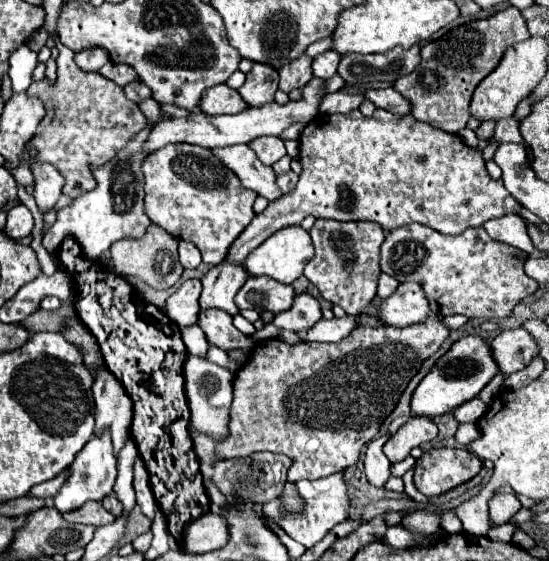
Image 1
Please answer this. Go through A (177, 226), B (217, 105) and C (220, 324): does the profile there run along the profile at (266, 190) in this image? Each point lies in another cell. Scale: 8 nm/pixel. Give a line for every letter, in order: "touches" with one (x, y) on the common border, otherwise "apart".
A: touches (233, 173)
B: apart
C: apart

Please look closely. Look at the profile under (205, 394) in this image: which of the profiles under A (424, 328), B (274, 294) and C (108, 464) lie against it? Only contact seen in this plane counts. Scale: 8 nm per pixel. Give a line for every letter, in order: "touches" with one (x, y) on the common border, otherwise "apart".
A: touches (228, 422)
B: apart
C: apart

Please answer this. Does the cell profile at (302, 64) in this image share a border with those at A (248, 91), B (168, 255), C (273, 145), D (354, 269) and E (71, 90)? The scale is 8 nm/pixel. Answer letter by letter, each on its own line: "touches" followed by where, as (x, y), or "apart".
A: touches (278, 79)
B: apart
C: apart
D: apart
E: apart

